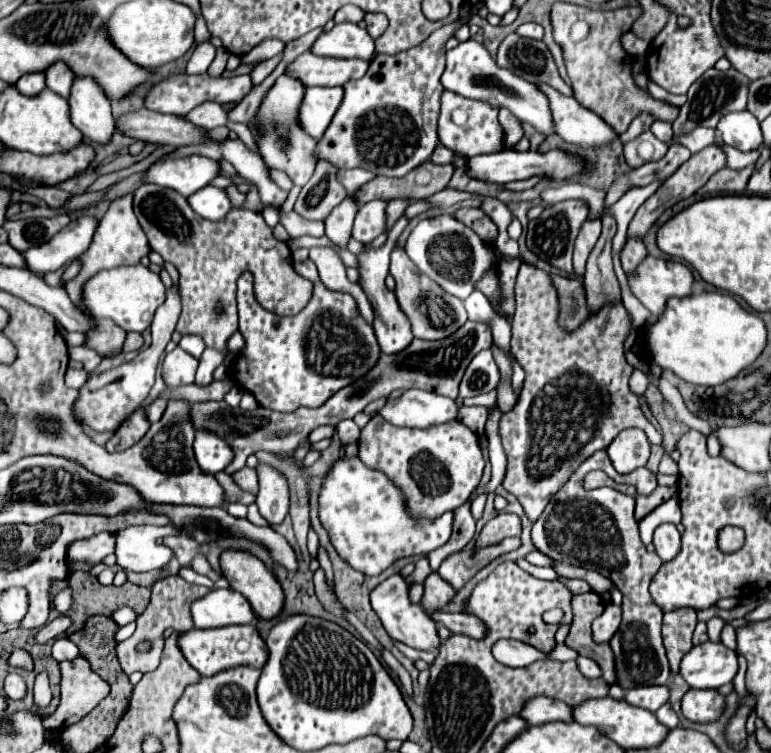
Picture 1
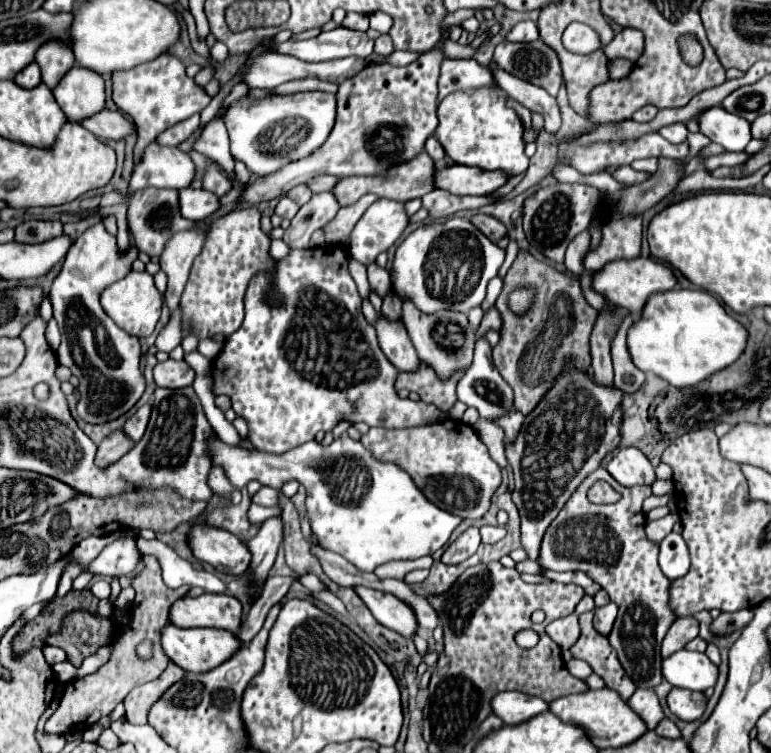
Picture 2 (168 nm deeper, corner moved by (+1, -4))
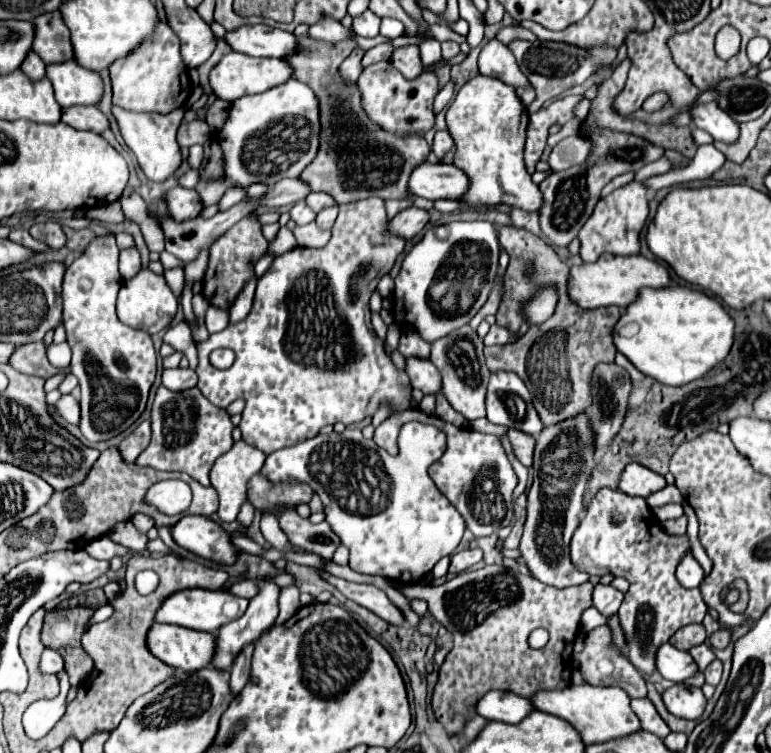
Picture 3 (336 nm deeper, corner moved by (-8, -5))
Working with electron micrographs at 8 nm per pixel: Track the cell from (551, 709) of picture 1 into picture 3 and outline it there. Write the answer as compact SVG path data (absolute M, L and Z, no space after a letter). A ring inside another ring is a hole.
M490 691L478 701L478 715L490 721L520 723L534 711L532 701L510 691Z

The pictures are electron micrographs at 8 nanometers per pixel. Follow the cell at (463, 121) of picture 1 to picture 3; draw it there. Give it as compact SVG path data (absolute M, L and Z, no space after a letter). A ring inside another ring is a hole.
M476 75L456 93L450 109L446 111L446 125L456 143L454 165L470 179L470 189L462 201L474 205L506 203L524 211L540 209L542 193L538 185L532 183L532 177L524 167L528 117L514 87L494 77Z

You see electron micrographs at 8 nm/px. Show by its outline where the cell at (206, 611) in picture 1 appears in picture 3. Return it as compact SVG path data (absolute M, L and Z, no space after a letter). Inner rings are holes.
M186 589L186 591L178 591L174 595L170 595L162 607L156 613L156 621L158 623L174 623L180 627L190 627L196 631L218 631L218 627L238 619L248 607L248 601L242 597L236 597L228 591L206 591L206 589Z

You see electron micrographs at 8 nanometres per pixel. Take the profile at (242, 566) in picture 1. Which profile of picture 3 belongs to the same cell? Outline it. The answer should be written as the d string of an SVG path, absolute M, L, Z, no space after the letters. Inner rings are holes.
M184 515L172 527L172 537L180 547L220 565L234 565L238 559L238 549L230 533L210 517Z

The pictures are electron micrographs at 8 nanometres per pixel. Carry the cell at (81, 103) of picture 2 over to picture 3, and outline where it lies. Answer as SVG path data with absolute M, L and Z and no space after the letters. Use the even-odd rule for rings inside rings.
M76 61L48 65L46 77L52 81L56 99L64 109L74 105L98 105L102 101L102 77L90 69L80 67Z

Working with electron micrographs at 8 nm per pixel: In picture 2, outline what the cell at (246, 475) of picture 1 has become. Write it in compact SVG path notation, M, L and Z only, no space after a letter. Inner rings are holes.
M261 488L255 496L253 502L259 506L277 506L279 504L279 492L277 490L269 490L269 488Z

